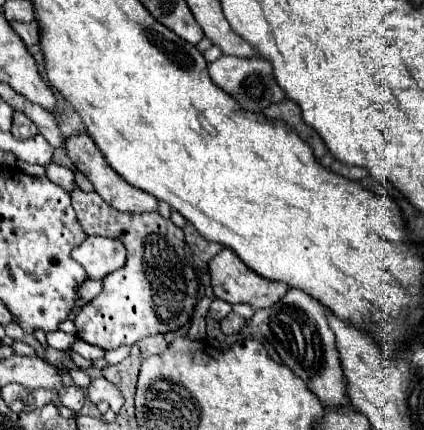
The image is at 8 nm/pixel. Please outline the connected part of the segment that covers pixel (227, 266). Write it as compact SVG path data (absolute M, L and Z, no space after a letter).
M224 247L220 255L216 255L210 263L210 273L212 273L212 289L216 293L216 297L228 301L228 303L250 303L254 309L260 307L270 307L274 305L280 297L284 297L284 293L288 291L288 285L280 283L280 281L270 281L264 279L260 275L256 275L250 267L244 265L244 261L240 257L236 257L236 253L232 253L232 249Z

